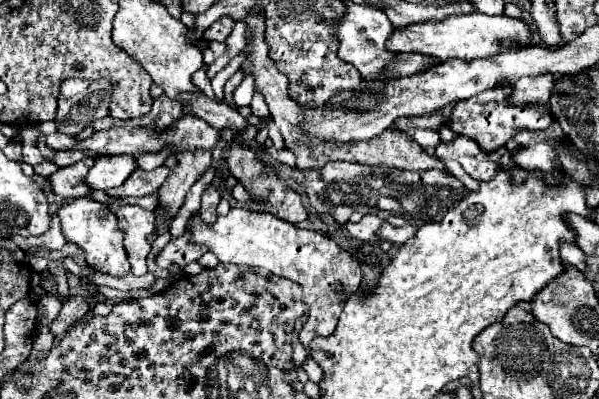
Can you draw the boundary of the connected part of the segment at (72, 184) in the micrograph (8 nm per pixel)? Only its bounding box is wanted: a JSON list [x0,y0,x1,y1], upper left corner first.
[49,165,91,199]

